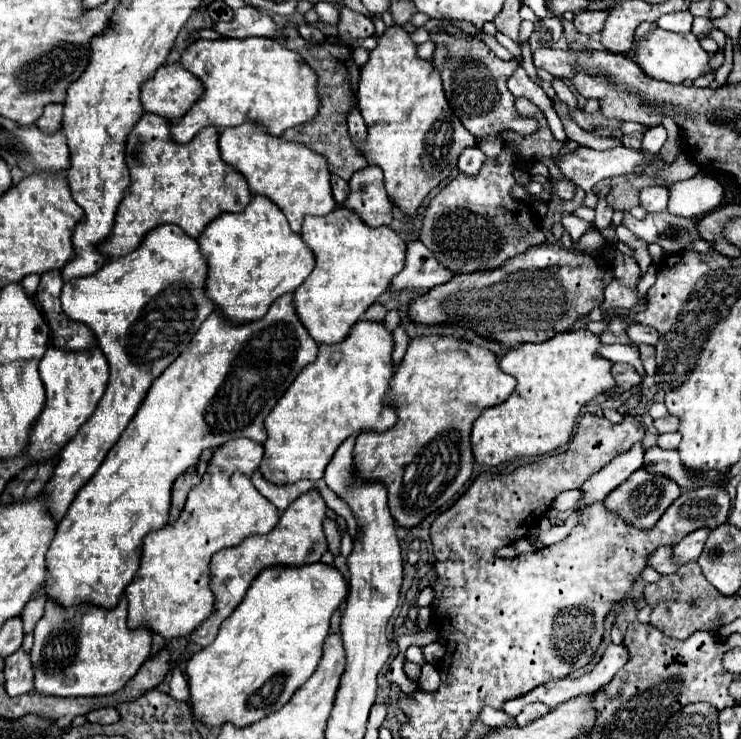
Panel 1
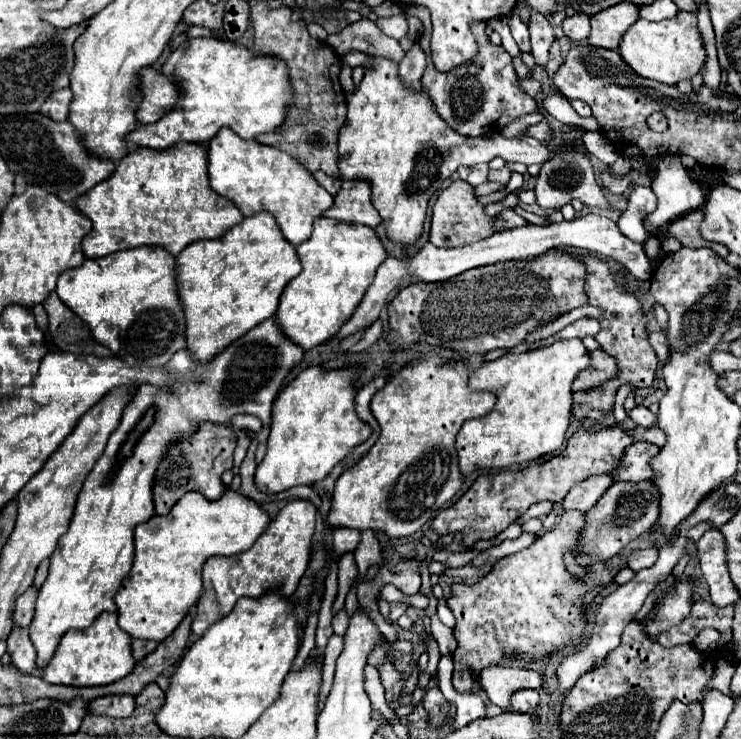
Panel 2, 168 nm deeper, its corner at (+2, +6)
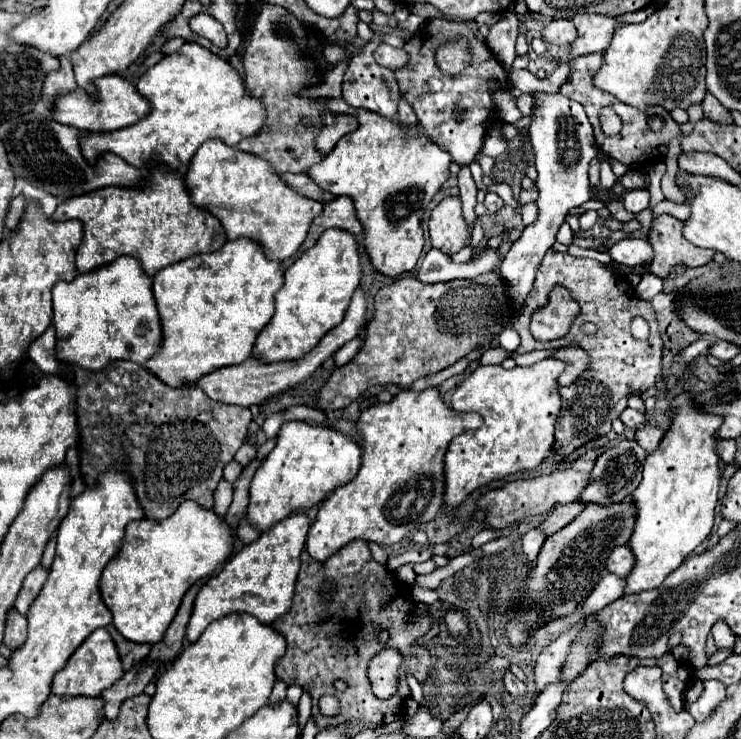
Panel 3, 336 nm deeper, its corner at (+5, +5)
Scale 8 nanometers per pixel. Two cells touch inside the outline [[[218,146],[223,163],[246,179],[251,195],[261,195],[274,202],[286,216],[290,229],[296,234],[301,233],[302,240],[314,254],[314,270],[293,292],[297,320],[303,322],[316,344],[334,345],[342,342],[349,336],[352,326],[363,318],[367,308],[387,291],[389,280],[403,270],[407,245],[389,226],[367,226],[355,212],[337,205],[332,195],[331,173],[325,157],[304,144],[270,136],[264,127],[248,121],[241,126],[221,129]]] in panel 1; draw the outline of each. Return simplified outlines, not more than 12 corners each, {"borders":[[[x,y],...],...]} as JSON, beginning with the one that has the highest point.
{"borders":[[[248,121],[223,163],[294,233],[336,209],[327,161]],[[340,205],[306,215],[314,254],[293,292],[316,344],[349,336],[407,245]]]}

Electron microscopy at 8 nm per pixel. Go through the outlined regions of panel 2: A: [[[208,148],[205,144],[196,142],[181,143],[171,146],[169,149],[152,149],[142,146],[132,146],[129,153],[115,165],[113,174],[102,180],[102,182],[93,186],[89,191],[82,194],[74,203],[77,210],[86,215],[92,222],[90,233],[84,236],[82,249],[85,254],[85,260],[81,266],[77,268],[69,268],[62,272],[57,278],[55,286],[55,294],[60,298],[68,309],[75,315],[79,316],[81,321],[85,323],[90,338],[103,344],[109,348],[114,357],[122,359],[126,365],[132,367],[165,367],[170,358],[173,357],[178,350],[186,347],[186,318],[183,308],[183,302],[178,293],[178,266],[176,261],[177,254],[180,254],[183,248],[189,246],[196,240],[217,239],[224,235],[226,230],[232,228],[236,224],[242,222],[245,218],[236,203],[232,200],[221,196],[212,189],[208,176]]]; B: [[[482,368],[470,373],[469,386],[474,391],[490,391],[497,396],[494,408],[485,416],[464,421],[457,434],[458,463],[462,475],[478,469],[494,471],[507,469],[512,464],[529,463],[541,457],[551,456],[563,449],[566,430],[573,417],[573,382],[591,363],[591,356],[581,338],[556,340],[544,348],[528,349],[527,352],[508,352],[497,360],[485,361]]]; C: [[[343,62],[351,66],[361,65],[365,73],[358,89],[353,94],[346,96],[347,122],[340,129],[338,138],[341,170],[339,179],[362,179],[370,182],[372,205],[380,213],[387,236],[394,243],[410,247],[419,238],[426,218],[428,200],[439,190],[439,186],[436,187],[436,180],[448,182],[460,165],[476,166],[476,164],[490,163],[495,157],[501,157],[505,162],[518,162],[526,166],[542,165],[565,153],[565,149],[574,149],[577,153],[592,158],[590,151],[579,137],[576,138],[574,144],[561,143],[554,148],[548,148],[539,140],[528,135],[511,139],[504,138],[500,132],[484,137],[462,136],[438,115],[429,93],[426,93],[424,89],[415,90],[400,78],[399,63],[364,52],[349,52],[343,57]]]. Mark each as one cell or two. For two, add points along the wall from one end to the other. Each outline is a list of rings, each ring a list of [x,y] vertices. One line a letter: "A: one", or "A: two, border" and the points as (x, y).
A: two, border (175, 256), (161, 245), (145, 244), (113, 251), (102, 257), (85, 257)
B: one
C: one

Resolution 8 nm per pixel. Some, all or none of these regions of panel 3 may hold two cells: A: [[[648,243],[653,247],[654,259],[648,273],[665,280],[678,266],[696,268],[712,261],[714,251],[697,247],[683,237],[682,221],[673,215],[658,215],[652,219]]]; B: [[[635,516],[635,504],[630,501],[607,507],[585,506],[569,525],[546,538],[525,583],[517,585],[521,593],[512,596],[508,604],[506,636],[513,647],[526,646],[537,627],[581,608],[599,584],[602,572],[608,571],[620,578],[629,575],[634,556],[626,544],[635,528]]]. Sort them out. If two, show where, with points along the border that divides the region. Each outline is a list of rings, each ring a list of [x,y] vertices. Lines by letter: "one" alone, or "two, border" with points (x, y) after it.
A: one
B: two, border (625, 544), (616, 546), (608, 554), (605, 561), (606, 570)

